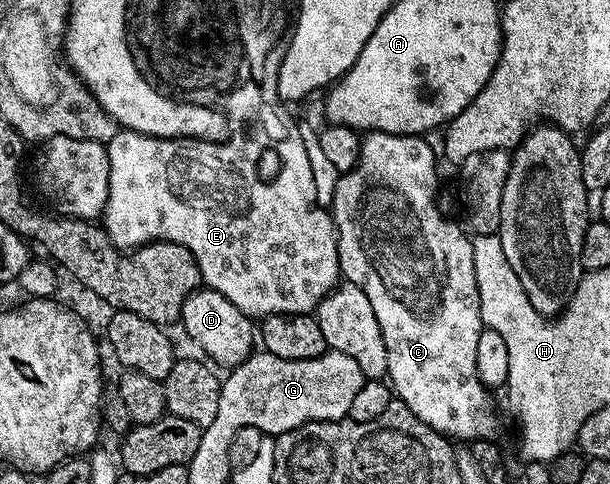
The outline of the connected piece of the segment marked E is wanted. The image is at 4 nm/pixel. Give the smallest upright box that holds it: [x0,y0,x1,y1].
[103,126,342,320]

